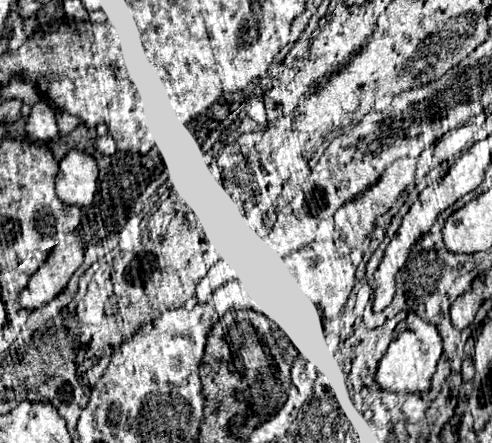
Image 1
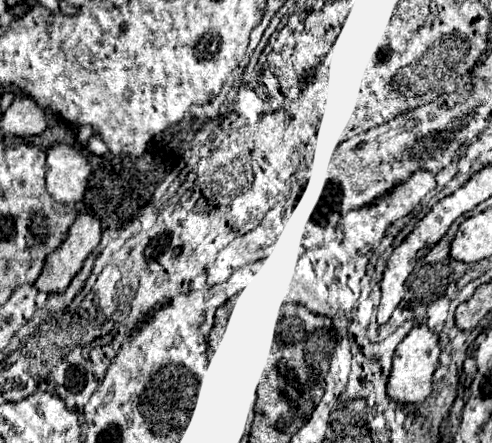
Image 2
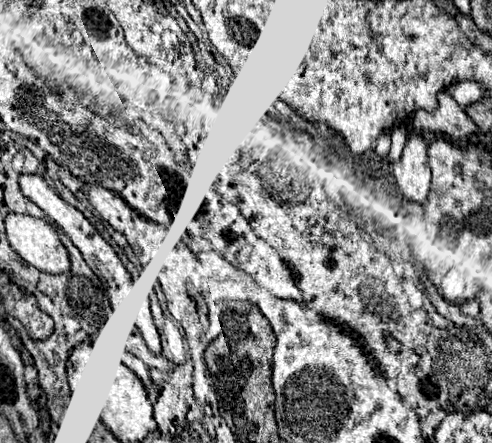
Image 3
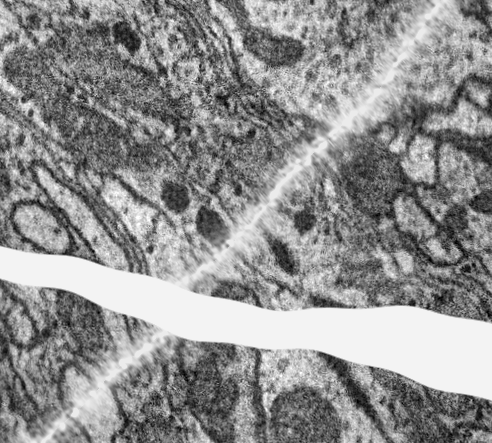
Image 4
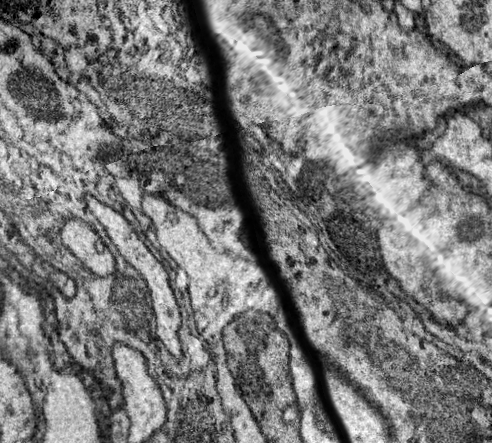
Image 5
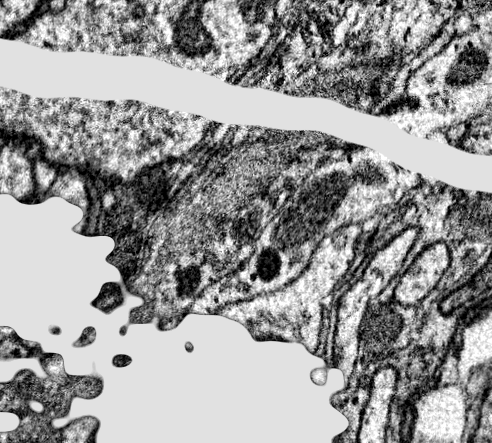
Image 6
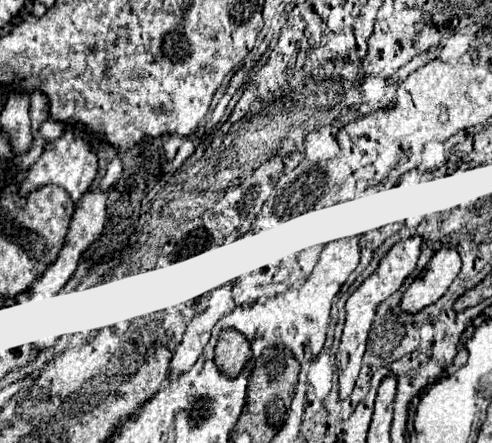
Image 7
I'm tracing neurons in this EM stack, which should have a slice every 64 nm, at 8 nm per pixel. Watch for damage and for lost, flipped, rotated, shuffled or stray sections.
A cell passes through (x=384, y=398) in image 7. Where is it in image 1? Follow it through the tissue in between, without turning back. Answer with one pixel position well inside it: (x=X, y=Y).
(x=405, y=367)

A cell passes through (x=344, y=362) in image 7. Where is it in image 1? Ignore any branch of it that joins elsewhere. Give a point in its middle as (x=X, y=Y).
(x=464, y=176)

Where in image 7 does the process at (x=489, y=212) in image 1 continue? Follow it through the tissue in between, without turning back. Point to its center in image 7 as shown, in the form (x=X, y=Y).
(x=433, y=284)

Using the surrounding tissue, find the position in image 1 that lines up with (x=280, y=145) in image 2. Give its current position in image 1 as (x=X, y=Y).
(x=281, y=152)

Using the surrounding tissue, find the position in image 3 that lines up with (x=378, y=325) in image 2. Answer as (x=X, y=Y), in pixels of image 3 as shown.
(x=153, y=344)

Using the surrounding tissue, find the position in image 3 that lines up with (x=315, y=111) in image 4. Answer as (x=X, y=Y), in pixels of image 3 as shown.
(x=326, y=117)

